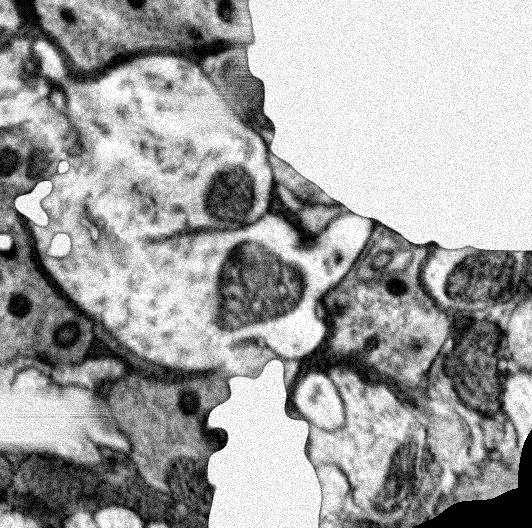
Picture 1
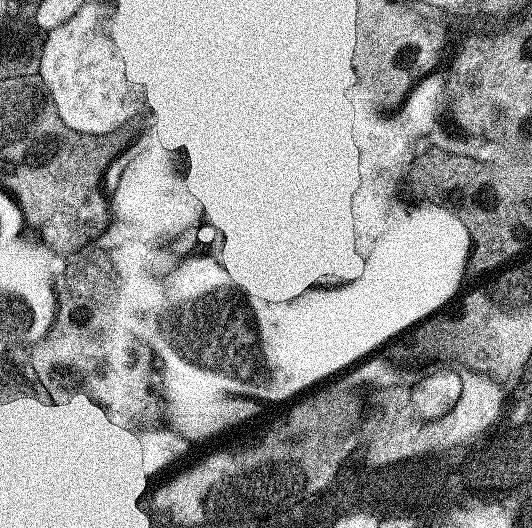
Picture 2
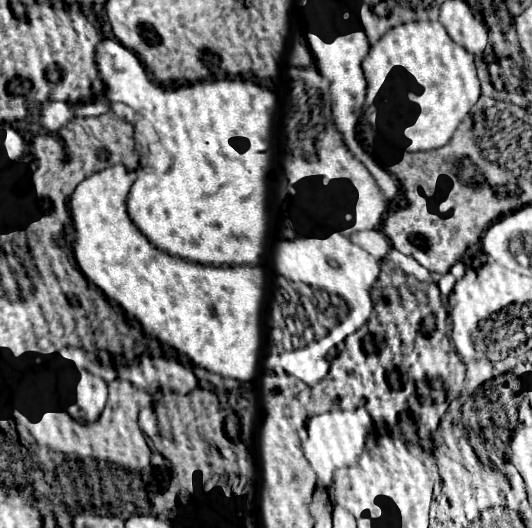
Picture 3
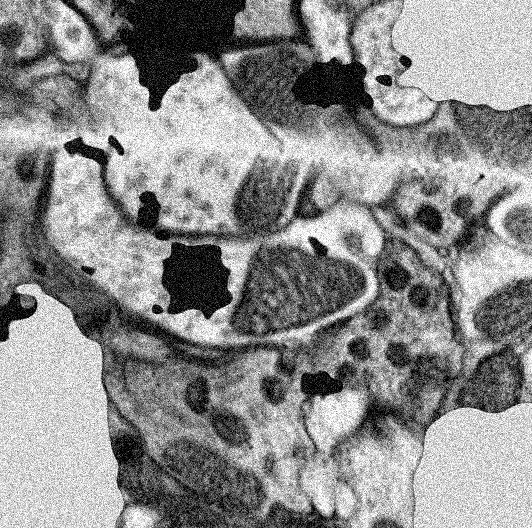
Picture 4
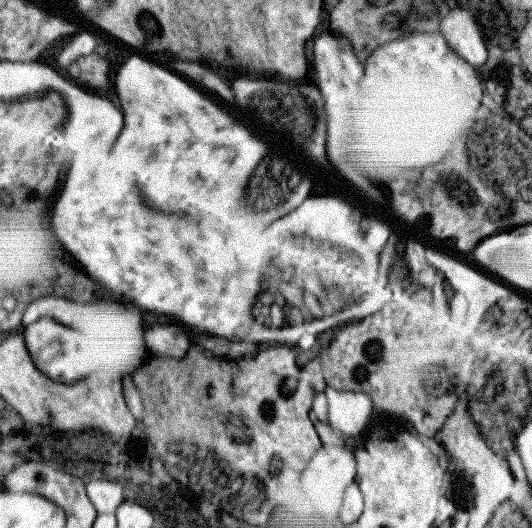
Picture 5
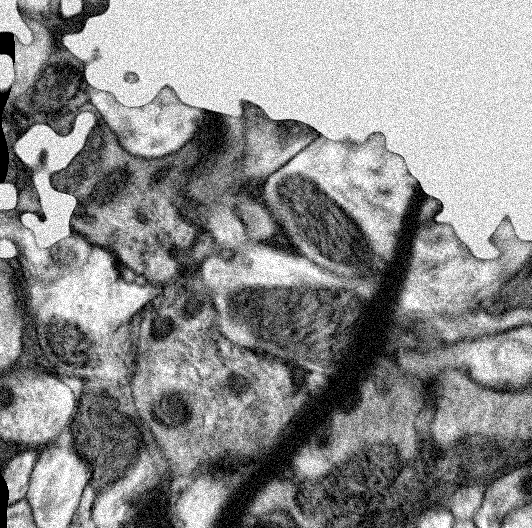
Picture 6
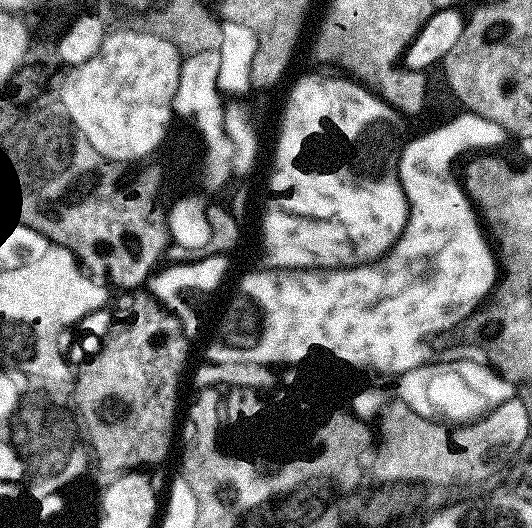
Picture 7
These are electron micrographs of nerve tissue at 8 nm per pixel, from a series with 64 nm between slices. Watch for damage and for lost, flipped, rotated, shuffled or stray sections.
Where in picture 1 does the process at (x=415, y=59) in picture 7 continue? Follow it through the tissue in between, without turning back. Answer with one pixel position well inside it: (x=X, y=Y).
(x=161, y=155)

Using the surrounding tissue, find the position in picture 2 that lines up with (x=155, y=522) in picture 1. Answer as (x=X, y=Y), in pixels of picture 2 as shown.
(x=321, y=524)

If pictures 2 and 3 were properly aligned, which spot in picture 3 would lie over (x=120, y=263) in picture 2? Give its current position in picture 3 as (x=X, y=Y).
(x=380, y=274)

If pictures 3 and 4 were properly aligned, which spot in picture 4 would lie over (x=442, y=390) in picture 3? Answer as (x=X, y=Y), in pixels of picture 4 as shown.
(x=444, y=366)

